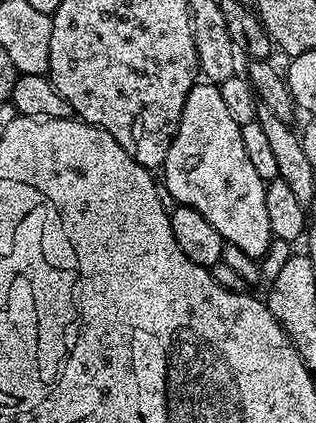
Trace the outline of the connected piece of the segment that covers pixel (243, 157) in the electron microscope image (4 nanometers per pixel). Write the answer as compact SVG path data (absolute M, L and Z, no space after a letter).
M206 80L196 81L189 96L185 96L185 108L181 108L181 124L177 124L175 138L169 144L169 152L161 167L161 182L168 186L178 205L192 206L221 232L224 242L237 244L241 252L259 260L269 248L273 235L269 228L269 212L265 209L267 187L261 176L253 169L249 155L245 153L245 143L241 140L243 128L229 116L225 100L218 85Z

